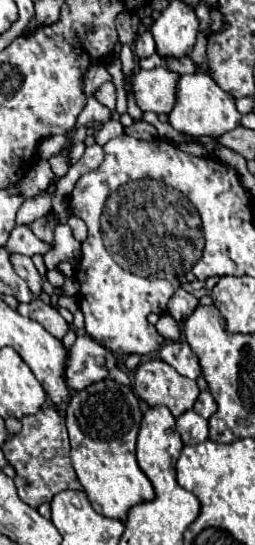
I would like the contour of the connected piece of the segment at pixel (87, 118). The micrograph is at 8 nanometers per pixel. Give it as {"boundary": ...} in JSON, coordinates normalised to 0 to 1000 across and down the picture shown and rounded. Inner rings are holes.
{"boundary":[[[361,174],[345,178],[345,189],[337,189],[337,196],[322,200],[322,207],[306,211],[306,218],[298,218],[298,233],[290,237],[275,237],[259,248],[267,251],[282,251],[290,248],[290,240],[306,237],[306,233],[322,233],[322,229],[337,229],[337,226],[353,226],[353,222],[400,222],[400,226],[416,226],[424,218],[431,218],[431,200],[424,196],[408,196],[408,193],[392,193],[392,185],[376,185]]]}

